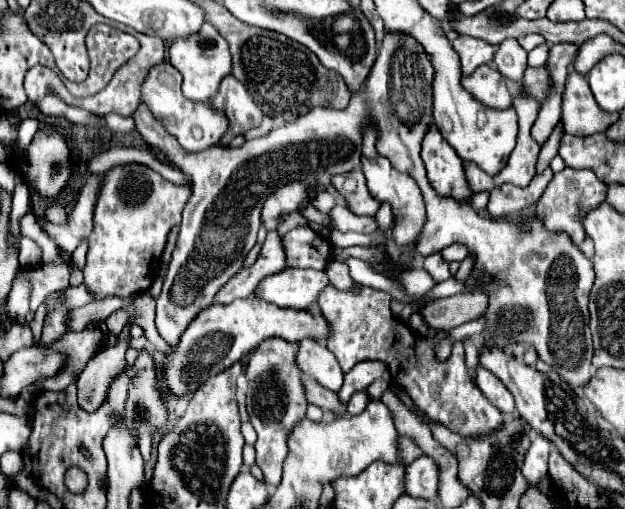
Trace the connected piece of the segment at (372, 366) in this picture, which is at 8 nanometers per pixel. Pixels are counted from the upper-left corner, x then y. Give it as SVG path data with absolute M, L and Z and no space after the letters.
M361 362L361 364L357 364L351 372L345 374L343 388L337 392L339 402L347 404L349 398L351 398L355 392L367 390L367 386L369 386L373 380L377 380L377 378L391 380L389 368L387 368L383 362Z

